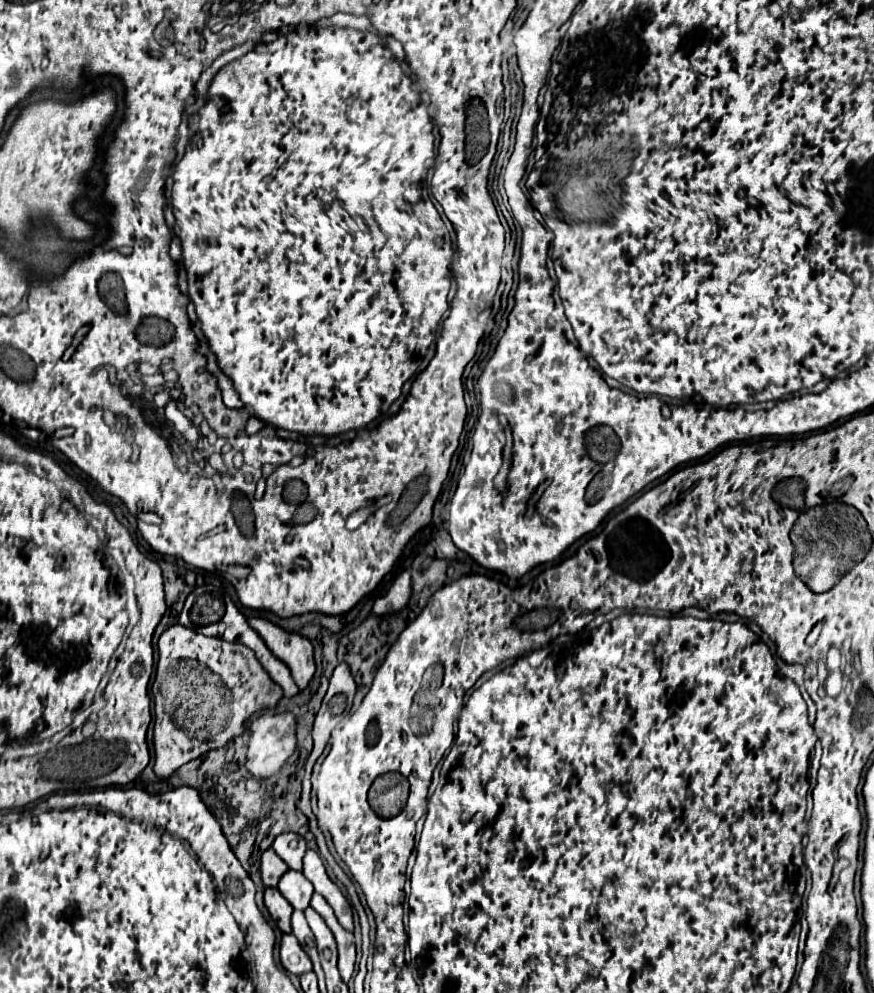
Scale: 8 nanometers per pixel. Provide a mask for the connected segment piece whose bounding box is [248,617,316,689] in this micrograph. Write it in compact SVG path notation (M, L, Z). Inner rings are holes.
M250 617L250 627L264 639L266 647L288 665L298 689L306 689L310 679L314 677L314 647L310 639L290 633L264 617Z

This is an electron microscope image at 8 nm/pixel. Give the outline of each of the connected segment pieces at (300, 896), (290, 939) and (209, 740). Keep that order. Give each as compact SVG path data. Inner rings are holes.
M288 869L282 875L278 889L290 901L290 905L300 911L304 911L310 905L310 897L314 893L314 889L310 887L310 881L304 877L304 873L294 871L294 869Z
M284 935L282 937L280 961L282 961L282 967L288 973L294 973L294 975L304 975L304 973L312 971L312 961L302 951L302 947L300 947L300 943L298 943L298 939L294 935Z
M180 623L168 627L160 639L158 639L158 653L160 653L160 659L158 659L158 667L156 667L156 677L154 677L154 683L151 686L151 696L153 696L154 705L154 755L156 755L156 763L154 763L154 773L158 779L168 779L176 769L180 769L184 763L204 755L206 751L210 749L218 749L218 747L224 747L230 739L234 739L236 735L240 735L244 731L244 721L258 709L262 707L274 707L280 697L282 697L282 687L278 687L270 675L266 675L266 671L262 669L262 665L258 663L254 651L250 651L248 647L242 647L240 643L226 643L224 639L218 639L218 637L206 637L194 629L188 629L188 627L182 627Z

